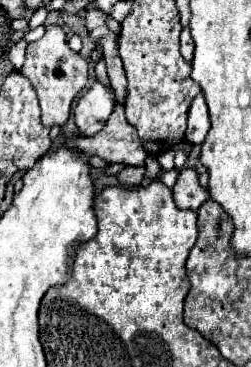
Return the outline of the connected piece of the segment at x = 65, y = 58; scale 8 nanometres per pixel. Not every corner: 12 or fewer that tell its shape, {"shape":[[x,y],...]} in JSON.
{"shape":[[59,25],[27,45],[43,125],[65,125],[87,61]]}

